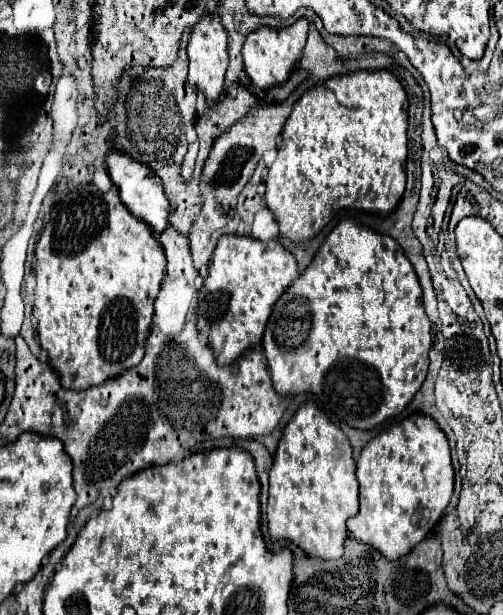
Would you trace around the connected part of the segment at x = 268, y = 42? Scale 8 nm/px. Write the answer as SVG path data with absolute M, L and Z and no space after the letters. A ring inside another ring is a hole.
M303 17L291 27L283 29L271 29L271 27L259 27L257 31L251 31L243 43L243 59L245 59L245 71L251 77L251 81L261 89L271 89L275 85L281 85L289 79L295 63L301 59L305 39L307 39L307 25L309 19Z

